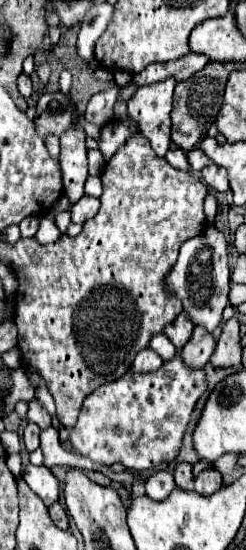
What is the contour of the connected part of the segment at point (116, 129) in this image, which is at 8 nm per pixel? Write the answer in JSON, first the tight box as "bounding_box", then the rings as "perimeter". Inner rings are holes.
{"bounding_box":[98,120,136,160],"perimeter":[[[126,120],[124,124],[108,124],[102,128],[102,138],[98,142],[98,148],[102,150],[104,158],[110,160],[114,156],[114,152],[120,148],[120,144],[124,144],[124,140],[136,132],[136,126]]]}

